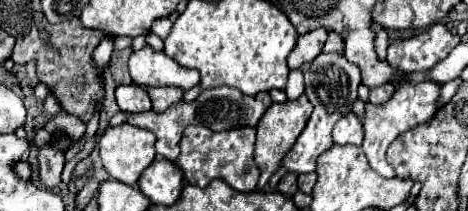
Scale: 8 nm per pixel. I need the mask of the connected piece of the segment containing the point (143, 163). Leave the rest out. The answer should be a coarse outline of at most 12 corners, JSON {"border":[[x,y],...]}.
{"border":[[108,128],[98,142],[106,172],[136,186],[156,158],[152,132]]}

